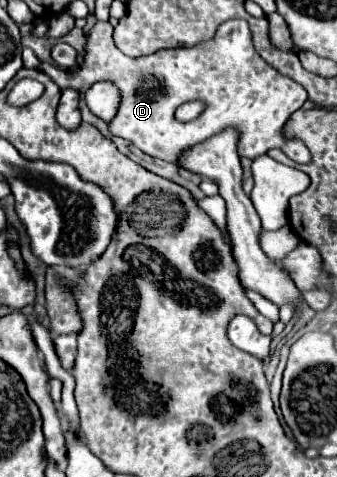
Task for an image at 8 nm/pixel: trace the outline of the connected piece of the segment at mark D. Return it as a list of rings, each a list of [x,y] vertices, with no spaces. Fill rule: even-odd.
[[[234,19],[224,23],[208,43],[164,49],[146,57],[128,57],[114,45],[112,25],[96,23],[84,45],[86,53],[82,67],[76,71],[62,71],[50,63],[40,63],[40,71],[44,71],[60,89],[74,89],[78,93],[88,91],[98,81],[112,81],[120,89],[120,107],[108,123],[110,133],[128,139],[152,157],[176,163],[186,147],[202,143],[224,127],[236,127],[240,131],[240,157],[256,159],[268,149],[278,147],[292,161],[310,163],[308,147],[300,139],[288,139],[284,135],[286,121],[308,99],[306,89],[266,63],[254,49],[250,35],[248,23]],[[144,77],[156,81],[152,91],[142,91],[140,83]],[[188,101],[202,101],[206,105],[202,119],[182,123],[174,117],[176,107]]]

